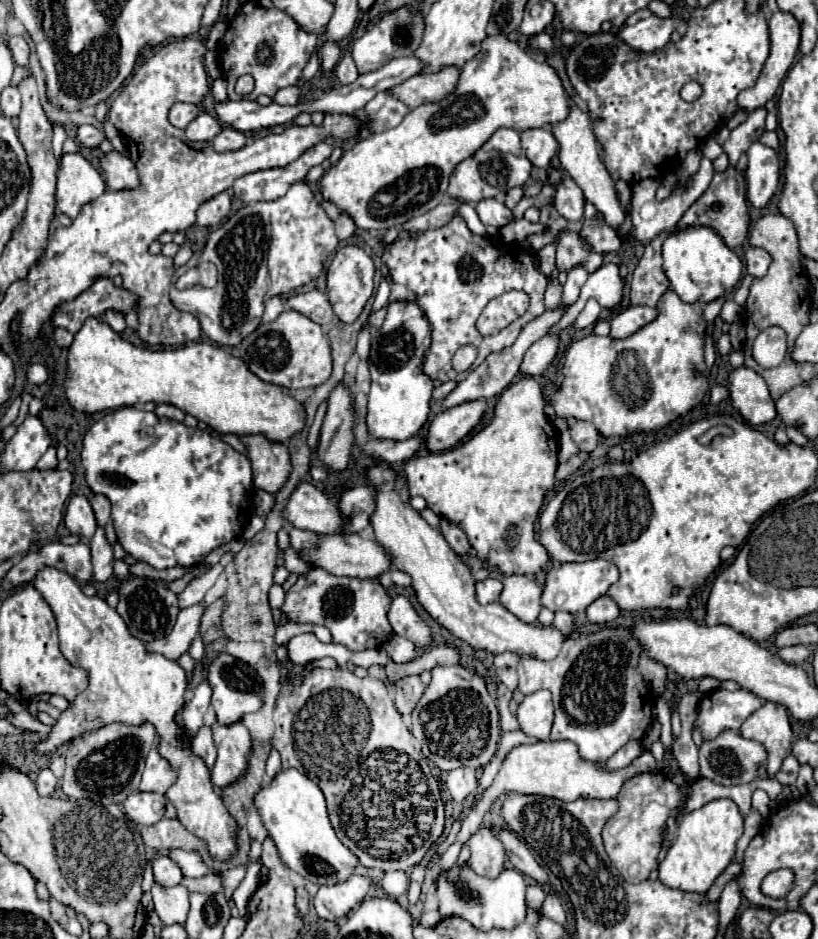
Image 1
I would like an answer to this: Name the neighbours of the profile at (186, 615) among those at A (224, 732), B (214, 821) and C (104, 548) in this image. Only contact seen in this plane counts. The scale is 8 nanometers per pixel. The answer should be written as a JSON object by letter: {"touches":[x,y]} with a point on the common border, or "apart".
{"A":"apart","B":{"touches":[159,653]},"C":"apart"}

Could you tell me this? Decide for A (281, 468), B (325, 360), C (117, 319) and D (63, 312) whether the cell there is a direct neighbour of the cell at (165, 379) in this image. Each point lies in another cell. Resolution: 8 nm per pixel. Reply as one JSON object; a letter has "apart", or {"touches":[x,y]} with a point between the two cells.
{"A":{"touches":[265,437]},"B":{"touches":[259,377]},"C":{"touches":[110,327]},"D":{"touches":[85,321]}}

